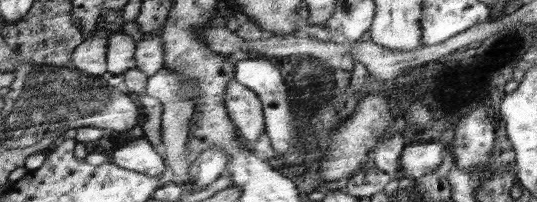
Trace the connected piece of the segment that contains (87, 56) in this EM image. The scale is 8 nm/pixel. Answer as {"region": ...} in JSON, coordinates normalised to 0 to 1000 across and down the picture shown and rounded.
{"region":[[[179,139],[179,158],[171,158],[171,178],[158,198],[156,223],[149,223],[134,267],[136,337],[182,381],[203,356],[197,287],[205,168],[209,158],[197,139]]]}

